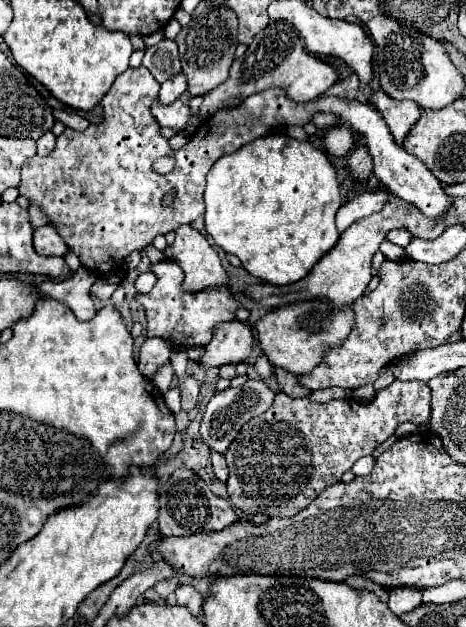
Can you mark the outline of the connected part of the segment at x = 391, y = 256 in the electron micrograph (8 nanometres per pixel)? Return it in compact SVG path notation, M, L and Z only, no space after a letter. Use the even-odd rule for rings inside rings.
M384 240L384 242L380 244L380 252L382 252L388 260L394 260L394 262L402 262L402 260L406 260L406 252L404 252L404 248L392 244L390 240Z

